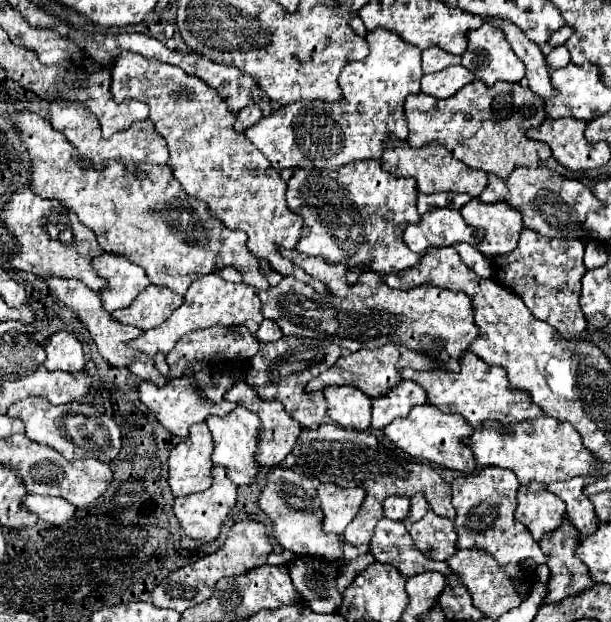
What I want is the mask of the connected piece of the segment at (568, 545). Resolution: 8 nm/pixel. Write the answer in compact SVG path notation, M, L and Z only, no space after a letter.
M564 518L562 526L550 536L540 542L540 548L550 558L550 594L546 596L546 604L558 602L566 596L576 596L594 586L594 580L590 580L590 572L586 572L586 566L582 560L574 558L574 552L578 548L578 532L576 528Z

